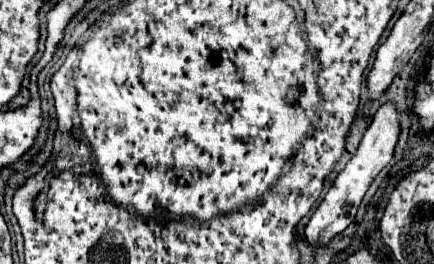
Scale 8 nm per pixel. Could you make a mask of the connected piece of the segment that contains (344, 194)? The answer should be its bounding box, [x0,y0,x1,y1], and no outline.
[303,103,399,247]

